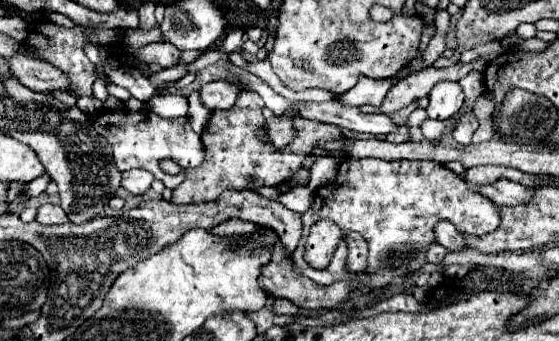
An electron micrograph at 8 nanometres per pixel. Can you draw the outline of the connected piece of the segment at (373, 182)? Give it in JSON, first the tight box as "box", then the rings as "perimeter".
{"box":[292,158,500,290],"perimeter":[[[348,158],[340,164],[338,168],[338,176],[336,176],[336,182],[334,182],[334,188],[332,184],[328,188],[322,188],[316,192],[316,198],[310,206],[308,212],[304,212],[302,220],[304,220],[304,232],[302,232],[302,238],[298,242],[298,248],[292,252],[292,258],[294,258],[294,264],[296,268],[308,276],[310,280],[314,280],[316,284],[322,284],[322,286],[328,286],[332,282],[338,282],[338,280],[348,280],[350,274],[346,272],[346,258],[344,254],[334,254],[328,268],[324,270],[318,270],[318,268],[312,268],[306,258],[304,258],[304,250],[306,250],[306,238],[310,234],[310,228],[322,220],[322,218],[328,218],[332,220],[334,224],[338,224],[340,230],[348,232],[348,230],[354,230],[354,232],[360,232],[366,242],[368,242],[368,274],[370,274],[370,286],[376,290],[384,284],[388,284],[392,278],[396,276],[404,276],[408,272],[414,272],[418,268],[424,266],[426,262],[426,246],[434,242],[434,234],[432,234],[432,228],[434,228],[434,222],[442,220],[442,218],[448,218],[458,232],[462,234],[476,234],[476,236],[484,236],[488,232],[494,232],[500,224],[500,216],[498,216],[498,210],[496,210],[496,204],[492,204],[488,198],[480,196],[478,192],[474,192],[460,176],[456,176],[454,172],[450,172],[448,168],[436,164],[436,162],[416,162],[416,160],[380,160],[380,158]]]}

